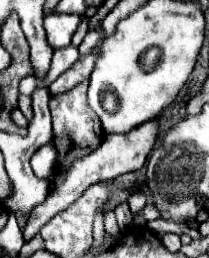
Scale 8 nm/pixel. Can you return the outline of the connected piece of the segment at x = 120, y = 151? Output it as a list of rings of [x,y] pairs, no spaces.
[[[158,120],[140,124],[124,134],[108,134],[108,136],[104,136],[104,142],[100,144],[100,148],[96,148],[92,154],[88,154],[82,160],[76,160],[72,164],[72,168],[66,174],[66,180],[60,176],[52,176],[48,198],[40,206],[36,206],[36,212],[32,212],[32,216],[28,218],[28,224],[24,228],[24,240],[26,242],[32,240],[54,214],[68,208],[72,204],[72,200],[76,200],[88,186],[92,186],[96,182],[104,182],[104,180],[114,180],[116,176],[132,172],[132,170],[140,170],[146,162],[146,156],[154,148],[156,138],[158,138]]]

